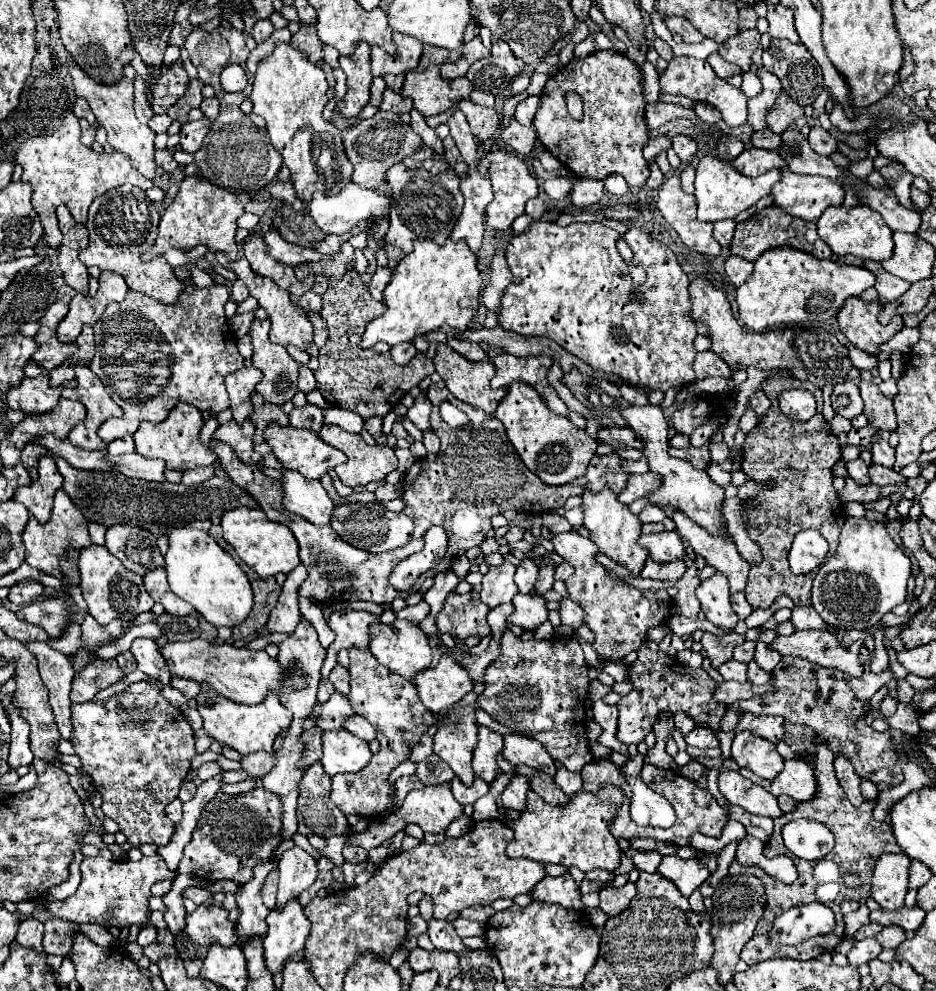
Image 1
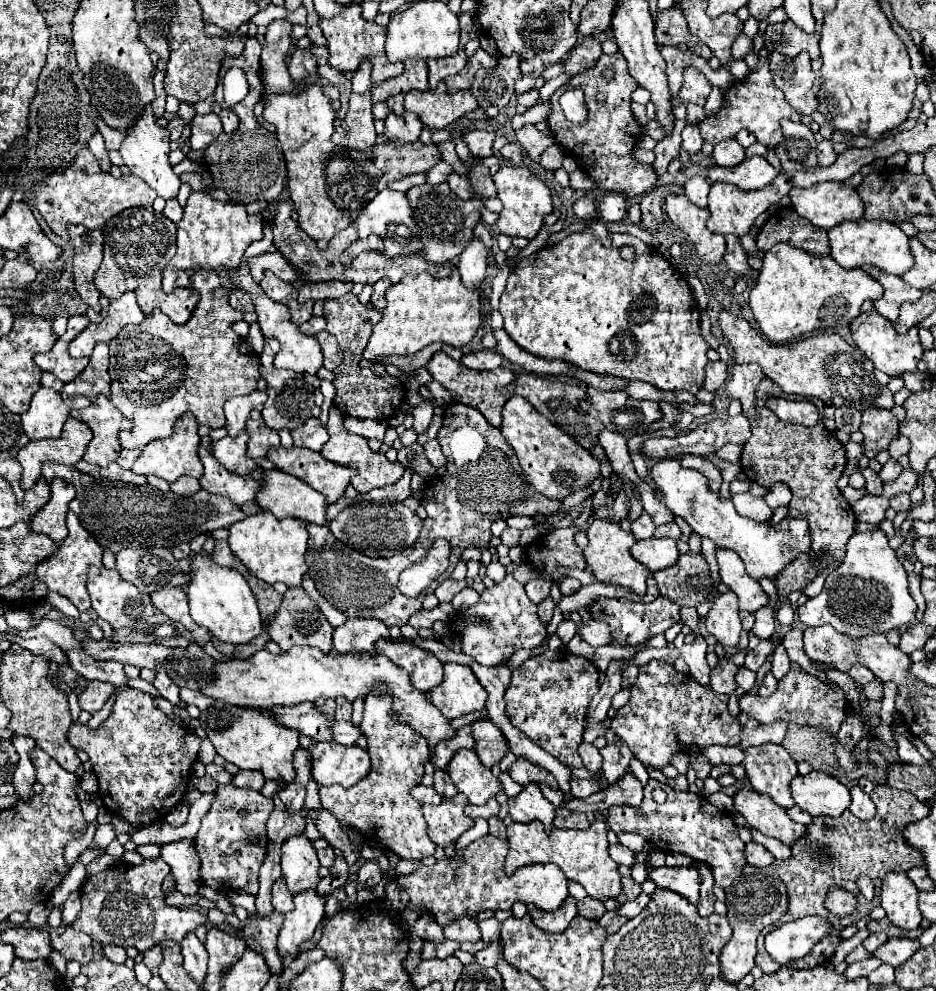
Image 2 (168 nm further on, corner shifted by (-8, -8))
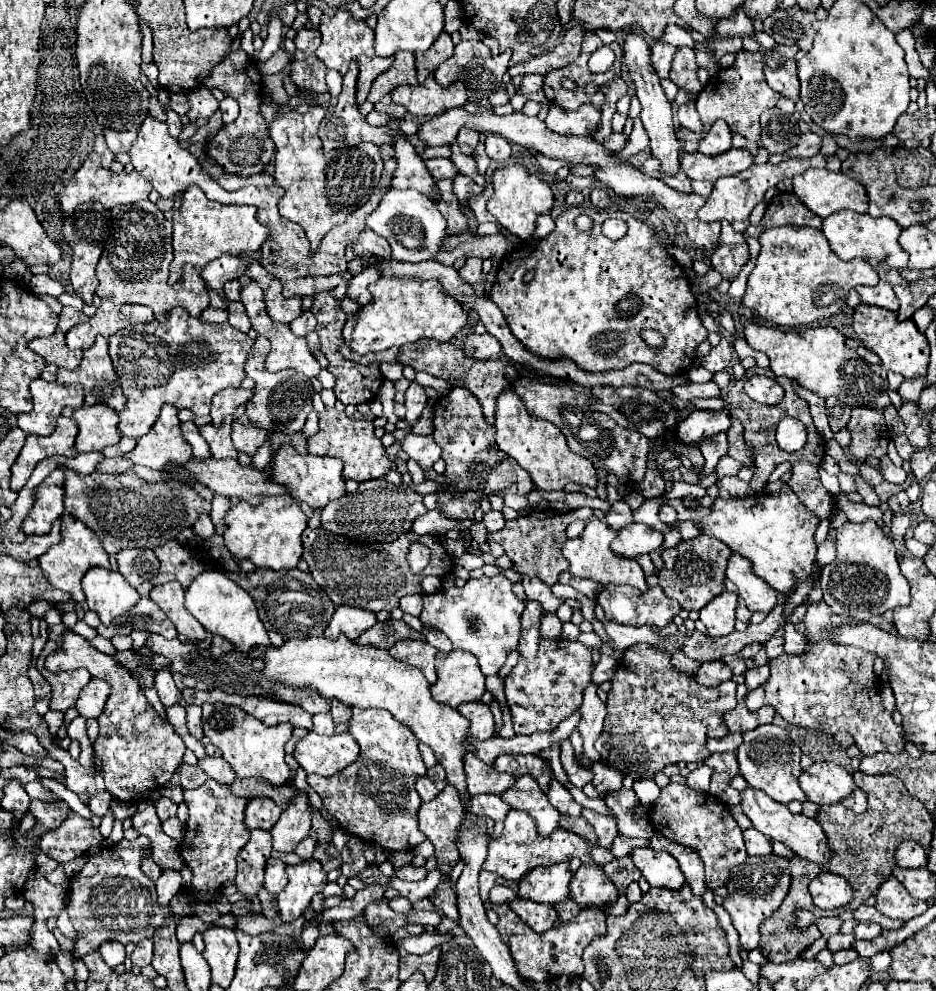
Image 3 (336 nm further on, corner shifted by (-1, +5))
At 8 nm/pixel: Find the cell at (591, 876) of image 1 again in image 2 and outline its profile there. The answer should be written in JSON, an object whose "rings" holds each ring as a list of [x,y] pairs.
{"rings":[[[625,877],[625,879],[623,879],[623,889],[621,889],[621,895],[617,895],[615,899],[621,903],[621,901],[635,899],[639,893],[641,893],[641,887],[639,887],[639,885],[637,885],[631,877]]]}

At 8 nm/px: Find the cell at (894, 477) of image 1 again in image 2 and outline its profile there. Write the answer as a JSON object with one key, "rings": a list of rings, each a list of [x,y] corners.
{"rings":[[[897,493],[897,495],[893,495],[893,499],[889,501],[889,505],[895,511],[907,511],[911,507],[911,497],[907,493]]]}

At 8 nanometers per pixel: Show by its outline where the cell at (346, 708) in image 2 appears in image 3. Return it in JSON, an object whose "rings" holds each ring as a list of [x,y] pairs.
{"rings":[[[332,700],[332,720],[334,720],[334,724],[348,724],[348,720],[350,720],[350,716],[352,716],[352,710],[350,710],[350,706],[346,706],[346,704],[342,704],[342,702],[338,702],[338,700]]]}

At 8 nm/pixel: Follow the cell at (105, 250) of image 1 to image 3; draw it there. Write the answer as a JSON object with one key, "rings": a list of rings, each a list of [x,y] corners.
{"rings":[[[150,200],[132,204],[130,208],[116,206],[112,210],[112,234],[106,240],[102,258],[96,266],[100,298],[112,300],[116,306],[122,304],[144,304],[154,310],[156,320],[166,320],[172,308],[184,306],[190,316],[200,316],[210,306],[208,288],[200,278],[198,270],[190,264],[183,268],[183,275],[174,286],[168,286],[168,266],[172,262],[172,222],[164,218],[162,210]]]}

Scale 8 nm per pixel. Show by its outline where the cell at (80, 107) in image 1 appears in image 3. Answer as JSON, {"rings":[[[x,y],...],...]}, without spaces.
{"rings":[[[104,130],[104,138],[108,142],[108,148],[118,154],[118,152],[128,152],[134,138],[136,138],[136,132],[114,132],[114,130]]]}

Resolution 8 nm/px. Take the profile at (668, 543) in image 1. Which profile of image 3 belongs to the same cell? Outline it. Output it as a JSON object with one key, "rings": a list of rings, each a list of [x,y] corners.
{"rings":[[[630,524],[618,530],[616,538],[612,540],[610,548],[616,556],[622,558],[636,558],[638,554],[650,554],[658,550],[664,542],[662,532],[646,526],[646,524]]]}

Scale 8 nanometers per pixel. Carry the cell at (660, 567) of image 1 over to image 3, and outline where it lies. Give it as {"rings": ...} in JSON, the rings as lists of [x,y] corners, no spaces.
{"rings":[[[700,534],[694,540],[680,542],[674,548],[668,548],[662,552],[664,568],[660,570],[660,588],[664,594],[672,600],[678,600],[684,610],[700,610],[704,608],[712,598],[722,594],[726,590],[726,562],[730,558],[732,550],[726,548],[718,538],[710,538],[706,534]]]}

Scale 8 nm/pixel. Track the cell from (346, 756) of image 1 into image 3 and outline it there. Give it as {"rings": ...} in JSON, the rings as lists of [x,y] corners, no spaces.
{"rings":[[[308,732],[308,736],[302,738],[296,744],[296,750],[294,750],[296,762],[306,772],[314,772],[314,774],[320,774],[320,776],[334,776],[336,772],[344,770],[350,762],[354,762],[358,758],[358,754],[360,754],[360,748],[348,732],[346,734],[336,734],[336,736],[320,736],[316,732]]]}

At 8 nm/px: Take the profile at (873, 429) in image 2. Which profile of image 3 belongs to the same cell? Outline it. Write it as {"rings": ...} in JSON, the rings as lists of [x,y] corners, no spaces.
{"rings":[[[866,406],[852,408],[848,432],[850,432],[848,452],[858,462],[864,462],[868,456],[876,456],[876,458],[886,456],[886,446],[890,442],[890,436],[880,410]]]}

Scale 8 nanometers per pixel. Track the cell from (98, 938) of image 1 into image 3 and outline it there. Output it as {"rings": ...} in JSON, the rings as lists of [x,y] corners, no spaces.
{"rings":[[[106,942],[100,946],[100,954],[104,958],[104,962],[108,966],[118,966],[118,964],[124,964],[126,960],[126,954],[124,954],[124,944],[120,942]]]}

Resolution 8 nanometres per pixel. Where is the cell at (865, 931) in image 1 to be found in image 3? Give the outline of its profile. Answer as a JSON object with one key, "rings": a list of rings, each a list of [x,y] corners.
{"rings":[[[862,922],[862,924],[856,926],[856,932],[854,932],[854,934],[856,934],[856,938],[872,940],[872,938],[876,938],[880,932],[882,932],[882,926],[872,924],[872,922]]]}

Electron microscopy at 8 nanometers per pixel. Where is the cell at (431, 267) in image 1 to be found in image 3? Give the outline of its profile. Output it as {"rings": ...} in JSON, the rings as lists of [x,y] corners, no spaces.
{"rings":[[[380,278],[370,286],[372,302],[358,312],[354,324],[350,350],[358,354],[370,354],[378,350],[388,350],[392,346],[414,344],[420,338],[448,342],[460,328],[466,326],[466,312],[462,306],[442,292],[438,280],[410,280],[402,282],[398,278]]]}

